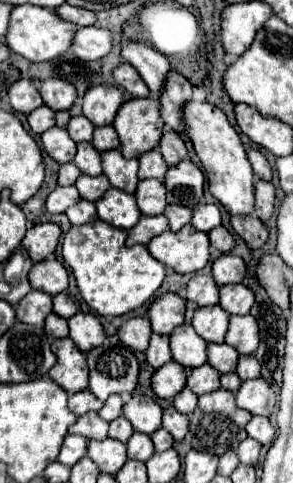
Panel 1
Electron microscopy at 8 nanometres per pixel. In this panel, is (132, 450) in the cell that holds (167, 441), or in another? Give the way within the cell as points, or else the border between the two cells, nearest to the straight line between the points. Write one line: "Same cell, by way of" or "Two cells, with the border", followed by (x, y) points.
Two cells, with the border (150, 435), (156, 451)

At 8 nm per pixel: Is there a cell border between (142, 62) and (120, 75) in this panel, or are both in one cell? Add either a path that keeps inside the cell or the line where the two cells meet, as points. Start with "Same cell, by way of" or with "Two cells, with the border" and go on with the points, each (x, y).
Two cells, with the border (124, 61), (127, 61), (139, 72), (150, 90), (150, 95)

